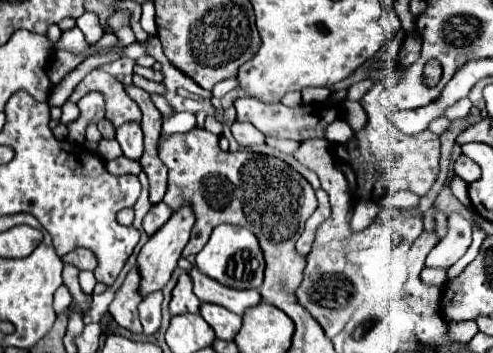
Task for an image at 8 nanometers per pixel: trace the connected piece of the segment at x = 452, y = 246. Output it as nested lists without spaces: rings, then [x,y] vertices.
[[[450,213],[448,233],[426,257],[426,267],[438,267],[438,269],[452,267],[466,253],[470,243],[472,243],[472,221],[458,213]]]

